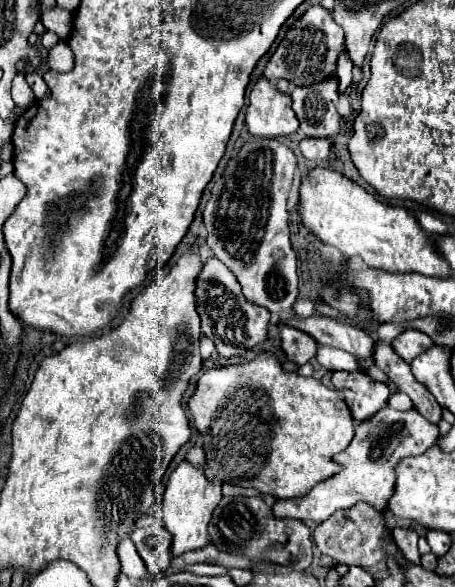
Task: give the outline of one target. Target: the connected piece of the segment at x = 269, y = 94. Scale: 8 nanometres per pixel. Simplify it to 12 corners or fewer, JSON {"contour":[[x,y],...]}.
{"contour":[[267,78],[249,94],[247,128],[257,138],[297,132],[291,98]]}

